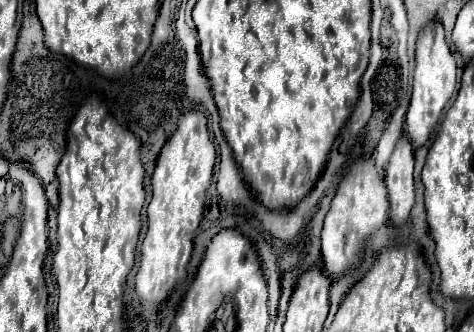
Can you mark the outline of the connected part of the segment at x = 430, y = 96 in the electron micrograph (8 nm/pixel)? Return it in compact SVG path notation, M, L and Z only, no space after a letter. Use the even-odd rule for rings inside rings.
M430 22L418 38L416 44L416 70L414 70L414 92L410 100L410 108L406 114L406 132L410 134L410 142L414 142L414 148L420 148L428 142L432 128L442 118L442 110L452 98L452 92L456 88L456 60L446 44L444 28L440 22Z

